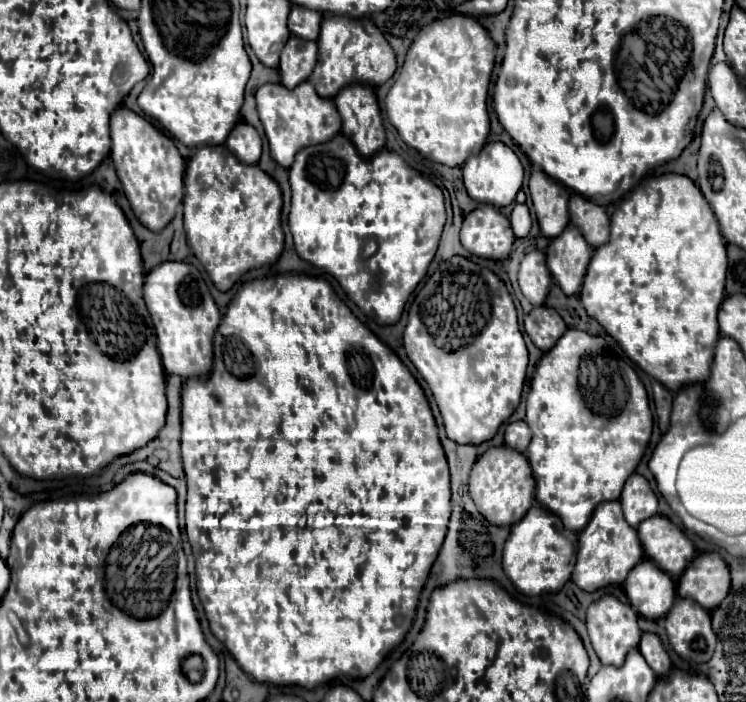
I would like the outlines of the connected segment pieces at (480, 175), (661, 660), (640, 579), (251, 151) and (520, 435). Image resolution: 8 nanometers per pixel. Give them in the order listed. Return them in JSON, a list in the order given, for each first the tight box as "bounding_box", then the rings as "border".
[{"bounding_box":[462,143,524,207],"border":[[[486,143],[478,155],[470,155],[462,165],[464,187],[468,195],[478,203],[488,203],[494,207],[506,207],[516,199],[516,193],[522,187],[524,169],[516,157],[516,153],[504,143]]]},{"bounding_box":[638,633,670,677],"border":[[[644,633],[638,645],[638,651],[644,655],[646,663],[658,677],[664,677],[670,671],[670,657],[662,647],[662,641],[654,633]]]},{"bounding_box":[624,561,676,619],"border":[[[640,561],[626,577],[624,591],[630,605],[646,619],[660,619],[674,603],[676,591],[672,579],[652,561]]]},{"bounding_box":[226,121,262,165],"border":[[[240,121],[236,123],[236,127],[230,131],[230,137],[226,141],[230,153],[234,153],[234,157],[238,157],[238,161],[248,163],[248,165],[256,165],[262,153],[262,139],[258,135],[258,131]]]},{"bounding_box":[504,421,532,453],"border":[[[524,421],[508,423],[506,435],[504,435],[504,441],[506,441],[508,447],[512,447],[512,449],[516,449],[516,451],[520,451],[520,453],[526,453],[530,439],[532,439],[530,427],[528,427]]]}]

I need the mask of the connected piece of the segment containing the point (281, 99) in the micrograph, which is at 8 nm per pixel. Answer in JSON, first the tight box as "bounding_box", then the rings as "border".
{"bounding_box":[256,81,342,169],"border":[[[304,81],[292,91],[280,83],[276,85],[266,83],[256,91],[256,105],[270,143],[270,155],[278,165],[286,169],[292,165],[298,149],[304,149],[306,145],[318,145],[322,141],[330,141],[334,135],[340,133],[342,127],[334,103],[330,99],[318,97],[318,93],[314,93],[314,87],[308,81]]]}

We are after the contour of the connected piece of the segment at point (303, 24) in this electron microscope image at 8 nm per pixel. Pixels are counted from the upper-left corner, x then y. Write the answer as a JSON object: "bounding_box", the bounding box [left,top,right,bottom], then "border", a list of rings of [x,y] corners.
{"bounding_box":[288,5,322,41],"border":[[[294,5],[288,17],[288,29],[296,37],[302,37],[306,41],[316,41],[320,33],[320,21],[322,21],[322,15],[318,11]]]}

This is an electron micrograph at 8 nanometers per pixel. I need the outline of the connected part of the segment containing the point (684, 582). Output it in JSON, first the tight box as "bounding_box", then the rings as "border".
{"bounding_box":[678,551,730,611],"border":[[[716,551],[694,557],[678,581],[678,595],[698,601],[708,611],[722,603],[728,589],[730,571]]]}

